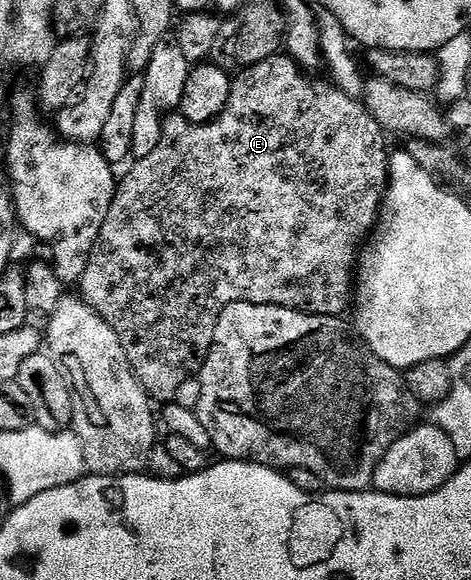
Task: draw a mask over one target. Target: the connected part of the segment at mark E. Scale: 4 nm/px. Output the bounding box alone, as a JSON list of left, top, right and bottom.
[80,54,391,401]

